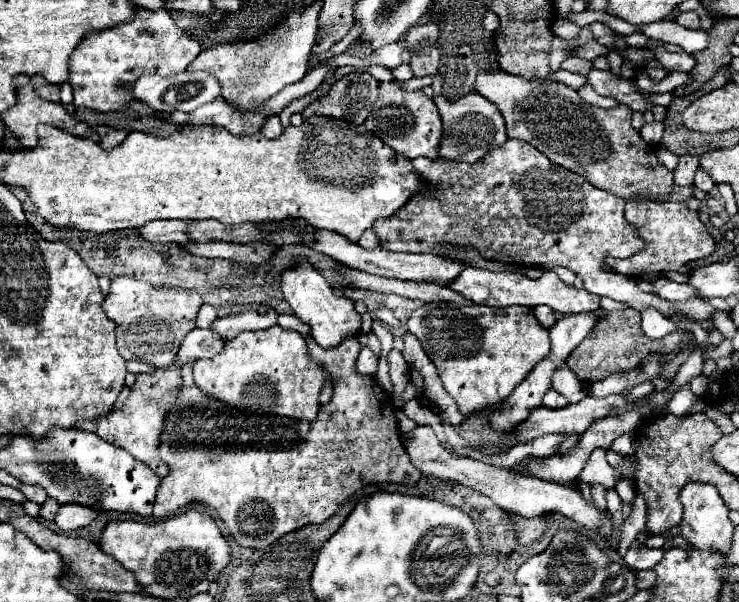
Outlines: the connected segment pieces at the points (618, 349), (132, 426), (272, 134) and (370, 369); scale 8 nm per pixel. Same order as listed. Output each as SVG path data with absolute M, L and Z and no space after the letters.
M634 308L612 310L602 320L598 320L598 324L586 336L586 340L582 340L574 348L574 352L568 356L566 364L572 368L572 372L582 382L596 382L596 380L602 380L602 378L610 376L612 372L630 370L634 366L642 364L644 360L652 358L654 352L656 354L670 354L670 352L678 350L684 336L686 336L686 330L674 330L674 332L670 332L668 336L664 336L660 340L652 340L642 332L640 314Z
M176 360L166 368L154 368L150 374L136 374L136 382L130 388L130 396L126 404L96 420L98 434L104 440L136 456L136 460L148 464L148 468L158 472L158 476L166 476L170 472L170 466L166 466L166 462L162 462L160 458L160 438L162 438L166 418L172 406L176 404L176 392L182 390L180 382L182 382L180 364Z
M274 114L274 116L270 116L268 120L266 120L266 124L262 126L262 134L266 136L266 138L278 138L280 134L282 134L282 124L280 124L280 118L278 118L278 114Z
M362 346L362 352L360 352L356 364L358 364L358 372L362 372L362 374L376 374L378 356L368 346Z

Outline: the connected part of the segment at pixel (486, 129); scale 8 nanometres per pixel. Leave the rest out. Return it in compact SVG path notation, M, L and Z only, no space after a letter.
M468 94L462 96L458 102L450 102L444 96L434 98L442 122L444 122L444 136L442 136L442 148L440 148L440 158L450 158L458 162L476 162L480 160L486 152L502 146L508 136L504 128L504 118L496 104L486 100L480 94Z

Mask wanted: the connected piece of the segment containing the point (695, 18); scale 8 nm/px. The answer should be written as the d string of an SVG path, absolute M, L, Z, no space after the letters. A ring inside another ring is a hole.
M686 12L686 14L680 14L676 18L676 22L684 28L690 28L690 30L698 30L700 28L700 16L696 12Z

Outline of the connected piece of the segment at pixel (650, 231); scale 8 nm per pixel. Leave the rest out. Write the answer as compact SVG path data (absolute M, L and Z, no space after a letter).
M632 196L626 202L626 220L630 220L642 234L642 238L648 242L648 246L634 254L632 258L618 260L608 258L606 264L624 276L640 278L644 274L656 274L664 270L684 272L688 268L688 262L700 260L710 256L716 250L716 240L712 238L706 224L698 218L696 212L690 212L684 202L656 202L656 200L644 200L640 196Z

